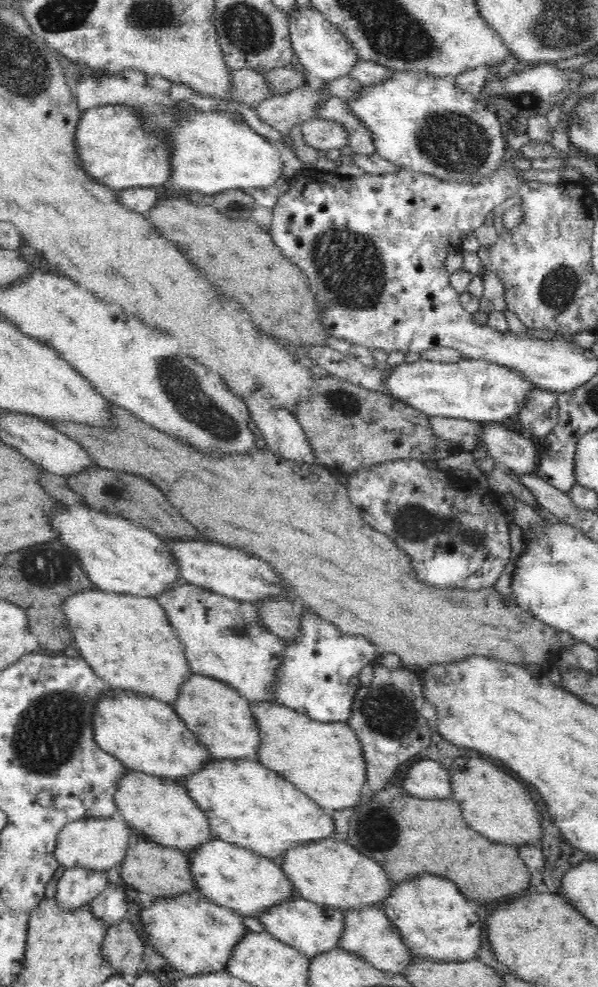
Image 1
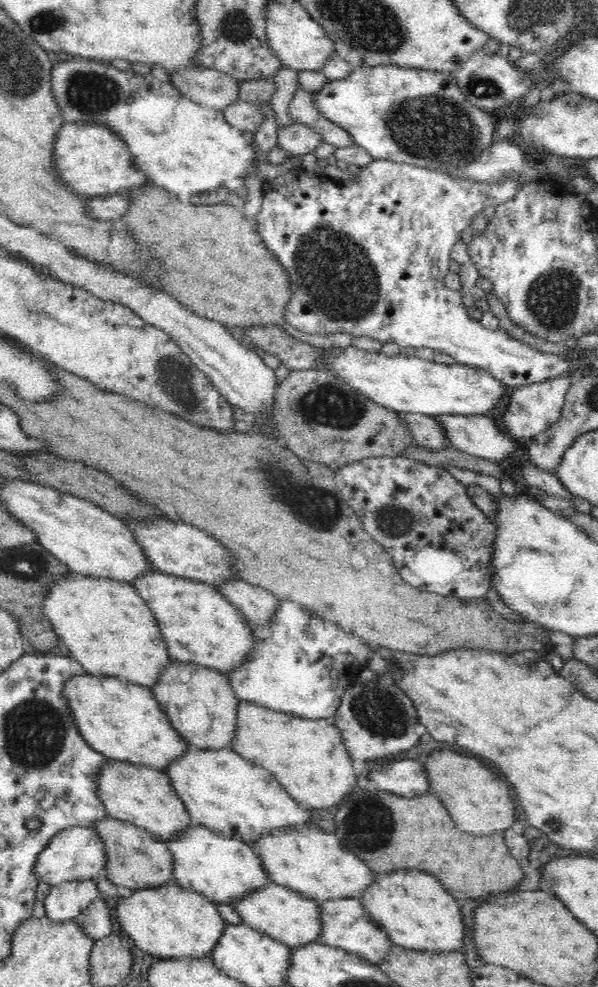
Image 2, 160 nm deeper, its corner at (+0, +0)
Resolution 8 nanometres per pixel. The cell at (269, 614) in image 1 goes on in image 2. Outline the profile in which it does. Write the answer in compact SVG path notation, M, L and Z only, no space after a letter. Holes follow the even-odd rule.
M242 579L230 583L218 590L242 609L247 622L252 625L270 624L276 618L276 612L282 604L276 594Z

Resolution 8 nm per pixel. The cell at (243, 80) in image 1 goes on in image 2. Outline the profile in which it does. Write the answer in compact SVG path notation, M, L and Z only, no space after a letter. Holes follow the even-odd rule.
M214 69L182 70L169 74L172 86L188 99L212 109L224 110L240 101L242 81Z

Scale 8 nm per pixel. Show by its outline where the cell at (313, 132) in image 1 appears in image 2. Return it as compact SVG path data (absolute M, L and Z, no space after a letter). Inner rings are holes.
M294 123L288 128L282 126L277 132L278 146L286 150L289 156L301 158L324 142L324 135L306 124Z

